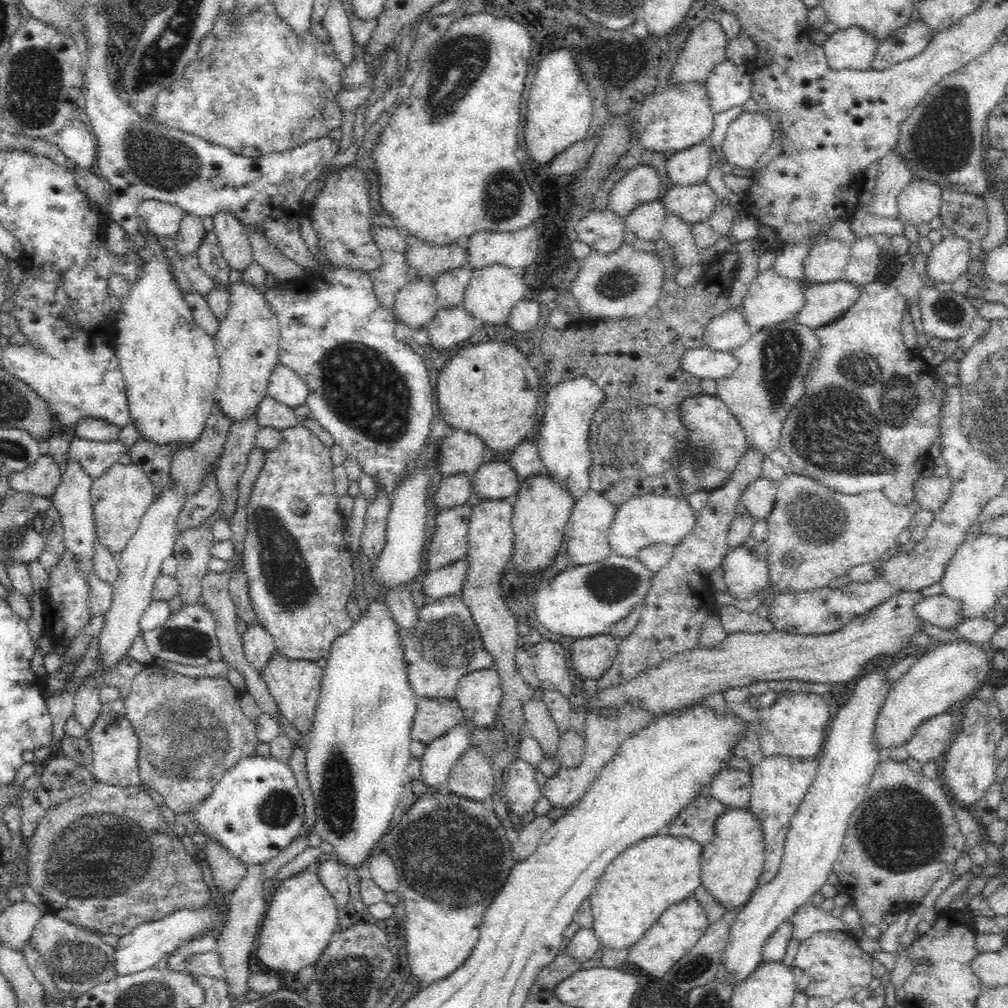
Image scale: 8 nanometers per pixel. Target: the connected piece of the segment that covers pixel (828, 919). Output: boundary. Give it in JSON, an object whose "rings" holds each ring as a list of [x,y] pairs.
{"rings":[[[810,901],[798,906],[790,919],[793,922],[793,936],[799,942],[820,931],[846,931],[839,918],[832,917],[820,905]]]}

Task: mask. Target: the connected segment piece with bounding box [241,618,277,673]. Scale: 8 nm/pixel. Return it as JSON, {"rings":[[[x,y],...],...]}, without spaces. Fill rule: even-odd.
{"rings":[[[258,619],[247,624],[246,630],[241,634],[243,649],[246,658],[256,667],[258,673],[270,660],[271,654],[276,653],[274,637],[260,625]]]}

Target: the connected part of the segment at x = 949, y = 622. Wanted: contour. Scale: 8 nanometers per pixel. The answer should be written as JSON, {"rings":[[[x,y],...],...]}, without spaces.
{"rings":[[[939,593],[925,596],[920,602],[916,602],[913,606],[913,611],[922,621],[947,630],[947,628],[962,622],[957,616],[960,610],[960,603]]]}

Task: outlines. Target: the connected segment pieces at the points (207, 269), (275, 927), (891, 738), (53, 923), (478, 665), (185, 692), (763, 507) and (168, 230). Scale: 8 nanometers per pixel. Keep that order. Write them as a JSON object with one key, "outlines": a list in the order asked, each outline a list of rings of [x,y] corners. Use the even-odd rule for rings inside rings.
{"outlines":[[[[213,230],[206,231],[196,251],[200,259],[200,267],[204,273],[214,281],[216,286],[230,288],[229,272],[231,269],[223,258],[218,237]]],[[[310,866],[301,871],[280,881],[280,886],[272,893],[270,906],[259,924],[257,934],[258,958],[266,964],[266,968],[286,976],[288,972],[298,972],[303,966],[313,966],[342,915],[334,897],[322,884],[318,870]]],[[[968,639],[942,642],[936,649],[923,654],[908,672],[892,684],[876,720],[875,740],[881,757],[888,759],[888,749],[905,745],[912,733],[930,717],[948,711],[953,705],[967,701],[987,682],[993,661],[978,643]]],[[[45,912],[34,925],[30,941],[42,953],[56,988],[64,994],[78,996],[118,976],[118,969],[114,967],[116,947],[107,944],[102,937],[103,934],[92,933],[58,915]]],[[[461,595],[426,602],[418,610],[418,626],[409,636],[398,630],[404,645],[408,682],[414,693],[424,698],[455,698],[460,678],[473,670],[493,668],[492,657],[482,648],[482,641],[469,608]]],[[[155,662],[144,665],[142,670],[134,677],[130,694],[123,701],[126,716],[130,719],[140,740],[140,777],[148,782],[154,791],[162,794],[168,809],[173,814],[179,815],[196,808],[202,798],[206,798],[208,794],[213,792],[226,770],[230,770],[242,756],[254,756],[256,754],[259,739],[256,734],[255,723],[244,716],[243,710],[240,710],[241,695],[242,692],[232,686],[229,679],[210,676],[190,677],[174,672]],[[190,718],[194,718],[194,732],[192,732],[194,734],[194,748],[200,748],[200,768],[202,768],[202,772],[196,774],[194,778],[180,776],[180,774],[170,774],[164,768],[168,764],[168,760],[178,758],[178,752],[182,748],[182,742],[178,742],[178,736],[190,734]]],[[[762,476],[753,480],[742,494],[740,511],[749,513],[755,520],[765,520],[770,516],[777,498],[777,488],[773,481]]],[[[154,199],[140,202],[137,208],[137,214],[147,224],[147,233],[158,237],[174,238],[184,213],[176,205]]]]}

